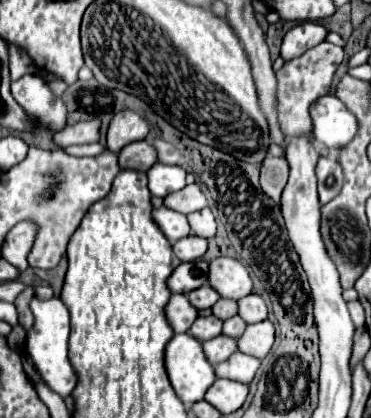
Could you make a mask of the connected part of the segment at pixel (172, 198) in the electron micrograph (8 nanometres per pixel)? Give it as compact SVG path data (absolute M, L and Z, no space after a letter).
M190 184L190 186L184 186L178 192L168 194L164 198L164 206L170 208L170 210L176 210L180 214L190 214L190 212L198 212L200 208L208 206L208 202L206 202L206 196L202 194L200 186Z

